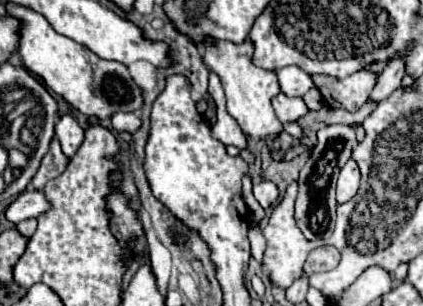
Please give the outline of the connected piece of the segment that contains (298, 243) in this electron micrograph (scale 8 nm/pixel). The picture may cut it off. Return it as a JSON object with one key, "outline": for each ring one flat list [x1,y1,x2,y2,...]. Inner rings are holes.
{"outline":[[293,182,287,188,287,194,275,206,267,228,263,230,263,234,267,238,267,248,265,248,265,254,263,254,261,268,263,268,263,274,271,280,271,284,277,286,277,288,283,288,283,290,287,290,291,286,291,282,302,275,303,265,308,254,318,247,318,240,311,241,306,239,295,222,295,194,297,194,297,182]]}

